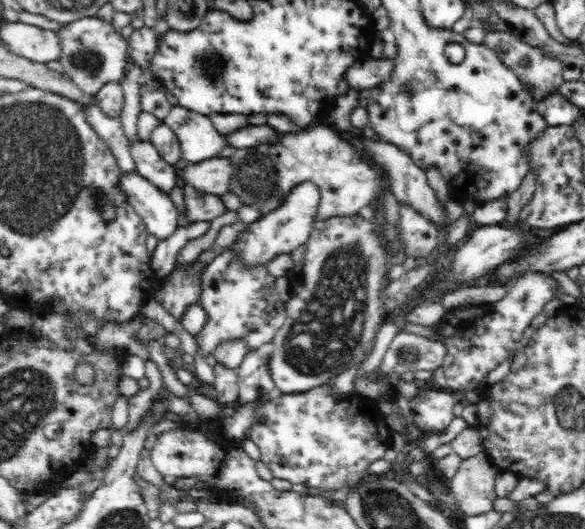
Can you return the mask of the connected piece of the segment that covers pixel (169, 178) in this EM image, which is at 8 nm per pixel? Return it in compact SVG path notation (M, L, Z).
M136 140L130 143L130 151L137 167L137 174L146 178L151 184L164 193L170 193L172 188L181 186L179 168L167 164L150 142Z

